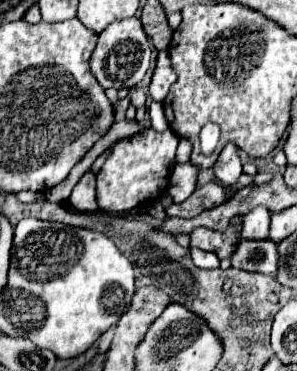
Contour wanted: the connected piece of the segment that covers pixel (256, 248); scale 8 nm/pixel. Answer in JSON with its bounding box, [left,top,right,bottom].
[232,241,278,275]

